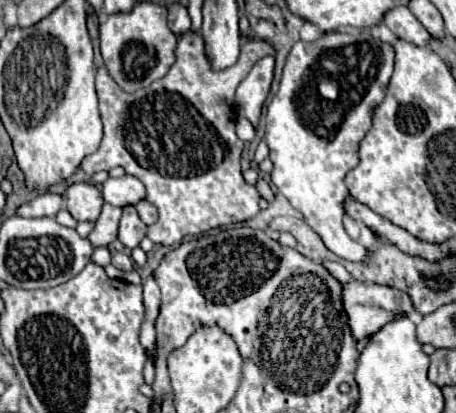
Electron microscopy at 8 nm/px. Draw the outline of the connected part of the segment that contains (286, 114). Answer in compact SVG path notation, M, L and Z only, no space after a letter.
M329 31L323 33L317 41L305 43L297 41L287 57L279 91L273 95L267 107L267 145L269 157L273 161L271 181L273 185L289 199L289 203L299 209L307 221L307 225L323 239L325 247L333 251L337 257L345 261L365 261L365 253L369 253L361 243L353 241L343 225L343 201L349 197L347 187L343 183L347 171L351 171L357 163L357 147L365 133L371 129L371 111L385 97L387 83L393 73L395 53L391 43L381 41L369 31L359 33L339 33Z

